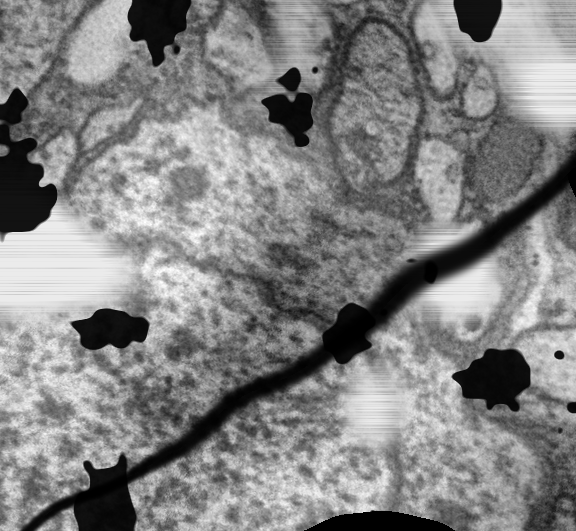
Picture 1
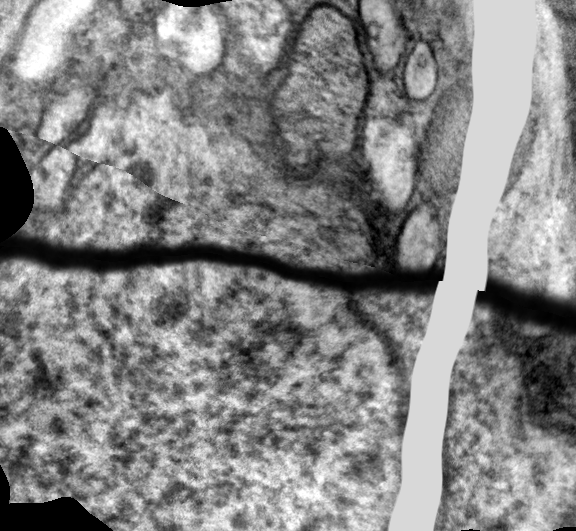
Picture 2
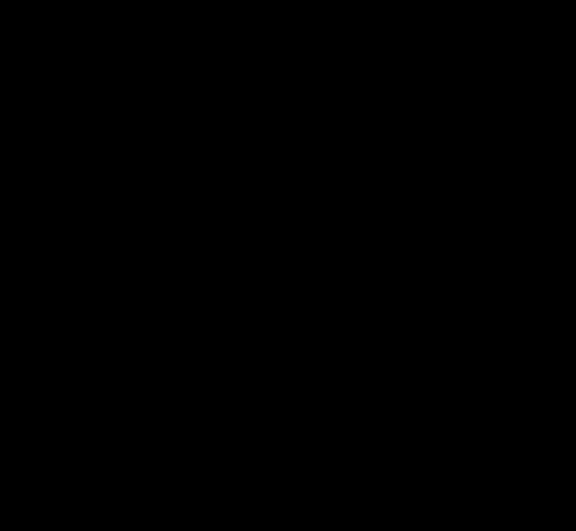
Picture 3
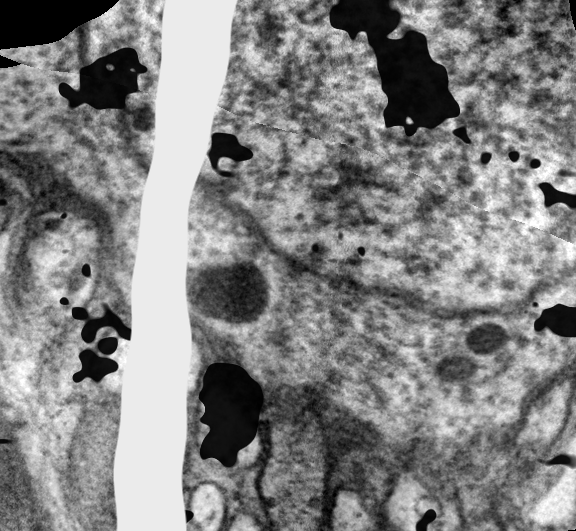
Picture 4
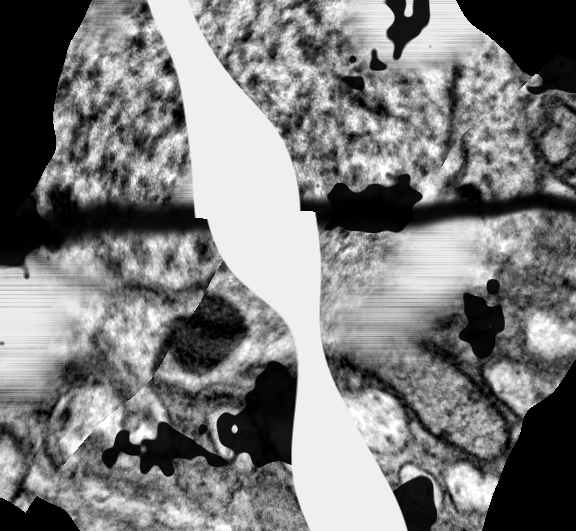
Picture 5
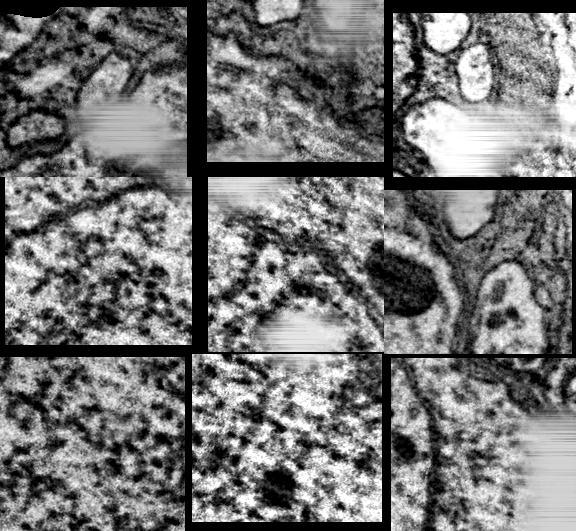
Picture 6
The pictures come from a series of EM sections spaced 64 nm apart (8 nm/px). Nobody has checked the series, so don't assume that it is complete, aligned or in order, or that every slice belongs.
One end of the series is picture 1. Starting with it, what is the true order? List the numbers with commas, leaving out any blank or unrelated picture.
1, 2, 4, 5, 6

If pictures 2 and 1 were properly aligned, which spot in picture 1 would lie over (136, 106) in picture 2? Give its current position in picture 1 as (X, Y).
(187, 112)

